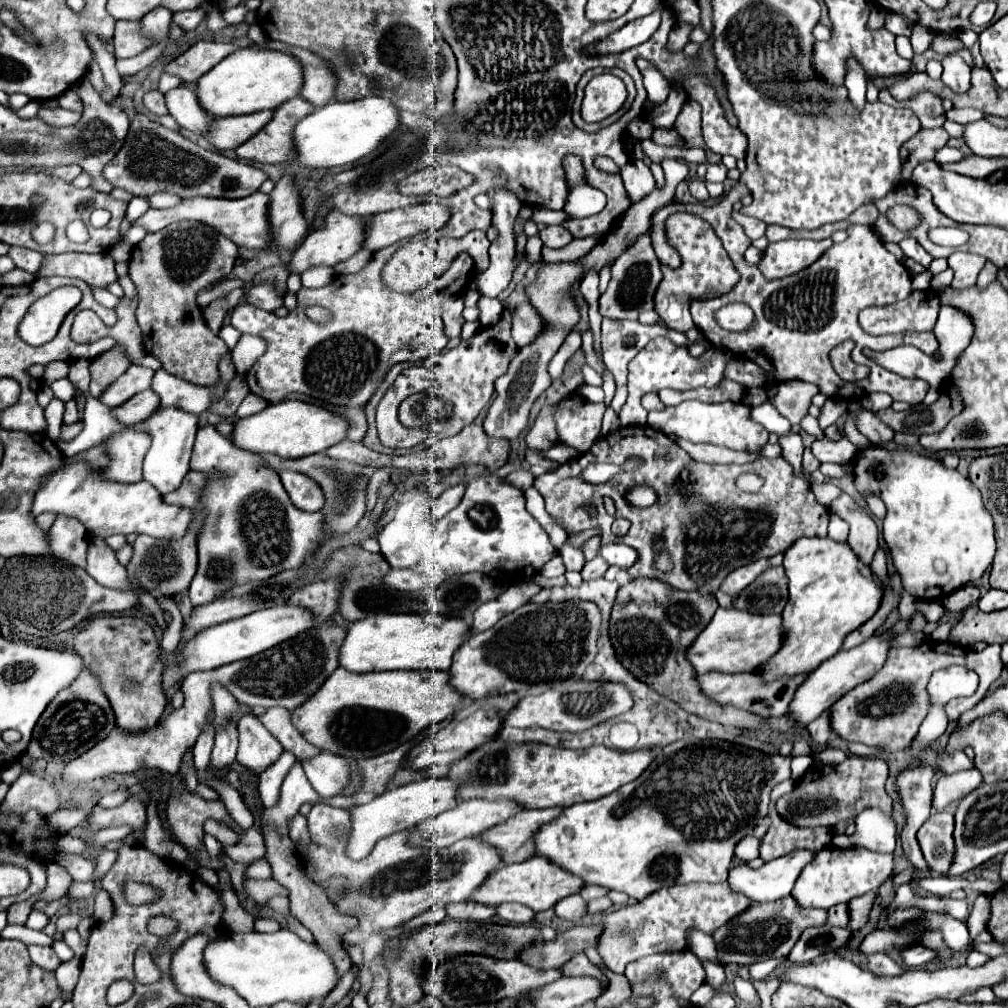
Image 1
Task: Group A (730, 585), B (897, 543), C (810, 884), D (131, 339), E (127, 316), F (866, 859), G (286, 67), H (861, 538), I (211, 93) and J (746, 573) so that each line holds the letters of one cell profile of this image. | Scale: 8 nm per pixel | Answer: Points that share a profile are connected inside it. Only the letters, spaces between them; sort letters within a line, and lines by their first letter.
A J
B
C F
D E
G I
H

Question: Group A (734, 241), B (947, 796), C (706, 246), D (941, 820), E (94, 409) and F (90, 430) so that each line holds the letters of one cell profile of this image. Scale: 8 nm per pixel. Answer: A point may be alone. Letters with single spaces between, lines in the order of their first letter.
A
B
C
D
E F

